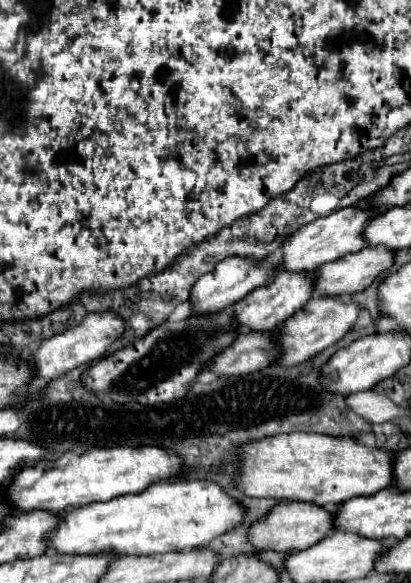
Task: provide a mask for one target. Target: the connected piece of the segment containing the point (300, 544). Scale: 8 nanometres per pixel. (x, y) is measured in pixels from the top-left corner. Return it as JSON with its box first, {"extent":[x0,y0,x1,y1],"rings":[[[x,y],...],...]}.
{"extent":[247,503,333,551],"rings":[[[277,503],[263,519],[257,519],[251,523],[247,539],[257,551],[301,551],[309,545],[315,545],[321,541],[321,537],[327,537],[333,531],[331,513],[323,507],[309,505],[309,503]]]}

